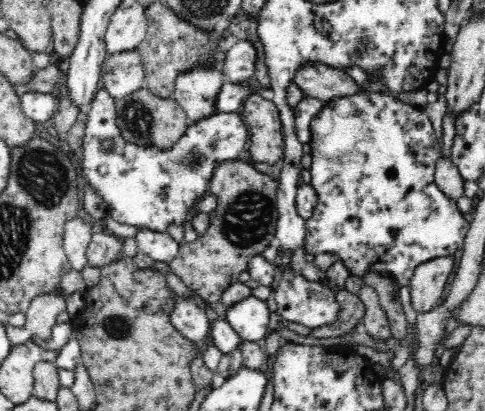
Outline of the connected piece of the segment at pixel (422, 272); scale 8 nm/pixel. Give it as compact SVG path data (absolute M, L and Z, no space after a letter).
M441 256L415 268L409 283L411 303L417 312L431 311L442 302L445 285L455 265L454 256Z

